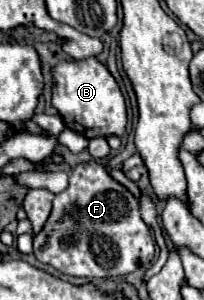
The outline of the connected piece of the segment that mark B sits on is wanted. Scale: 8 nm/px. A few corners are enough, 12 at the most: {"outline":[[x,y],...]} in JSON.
{"outline":[[98,58],[52,68],[52,106],[90,138],[126,132],[126,102]]}

